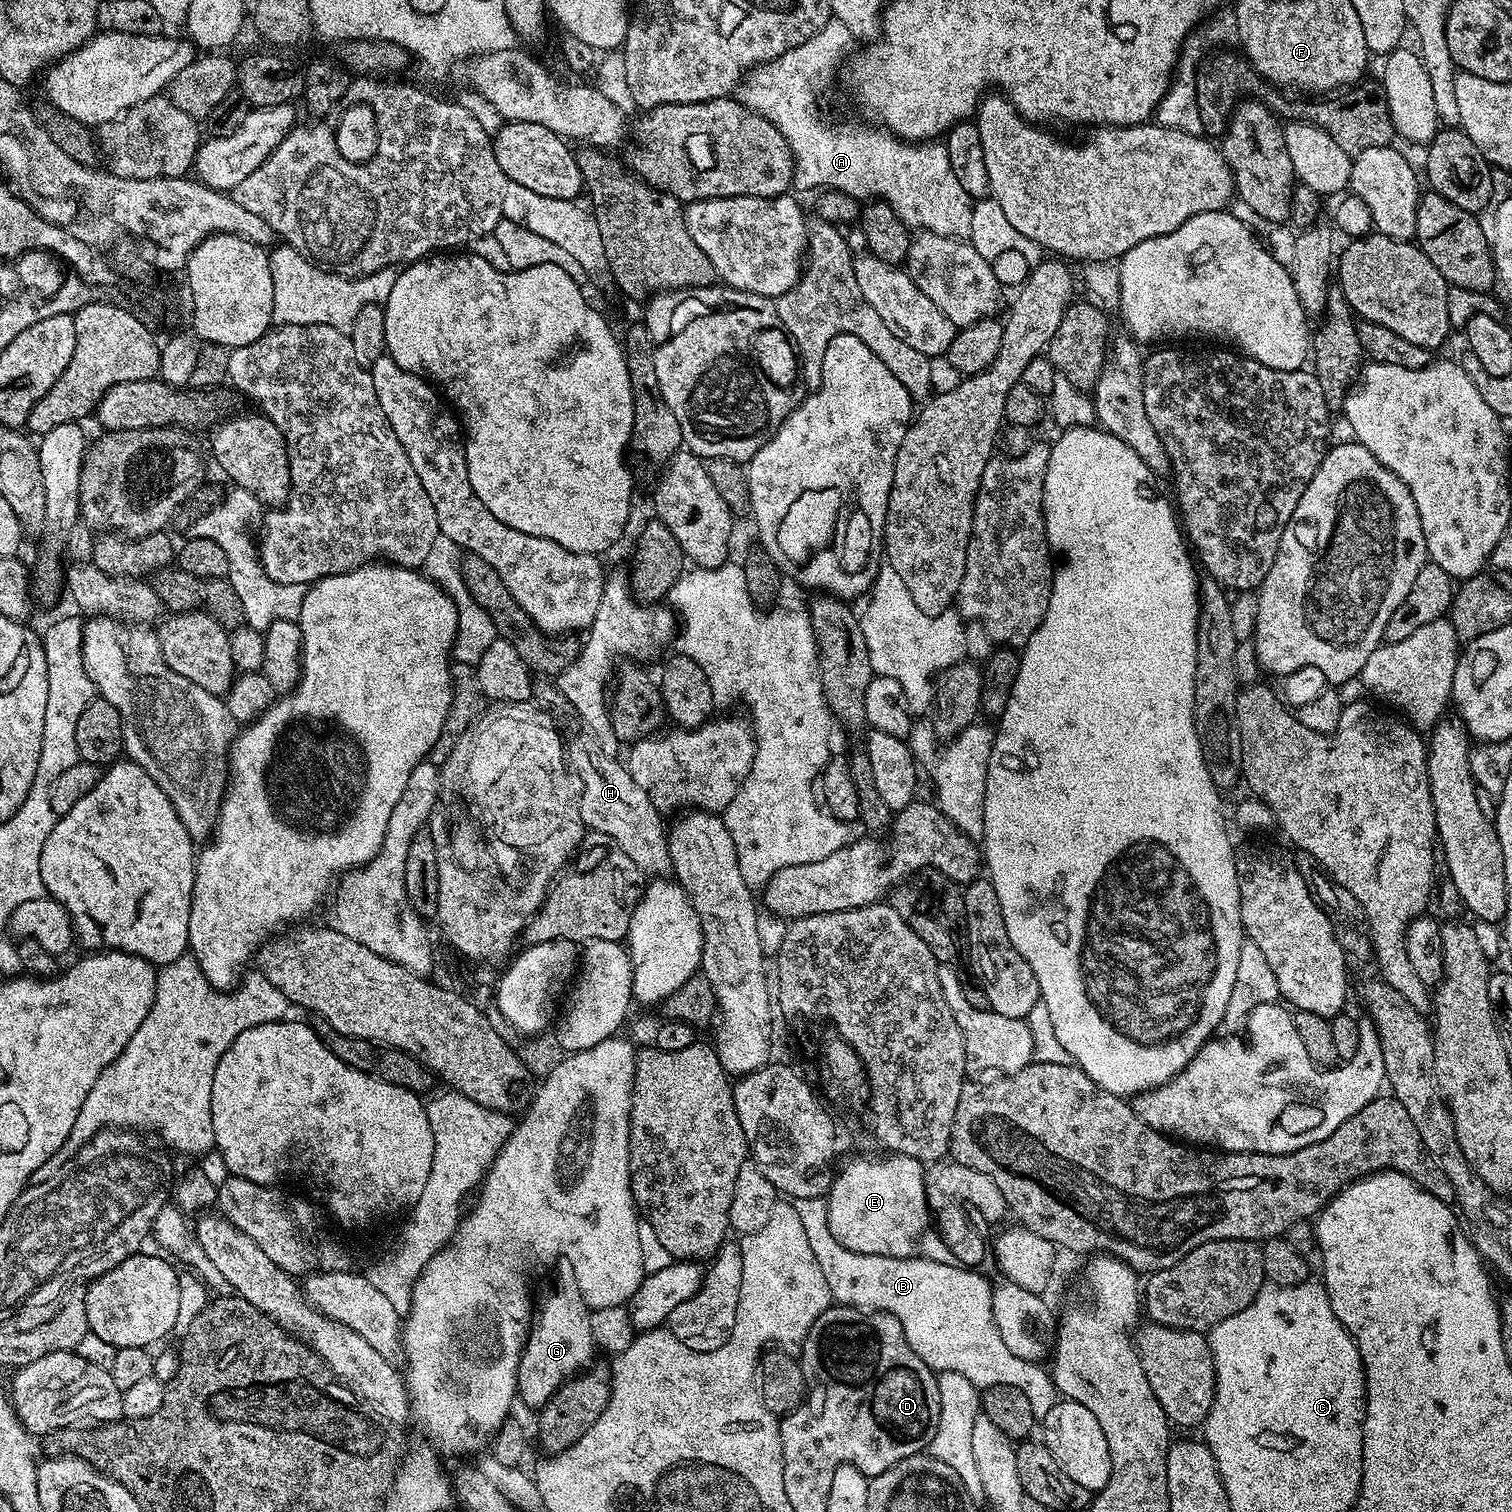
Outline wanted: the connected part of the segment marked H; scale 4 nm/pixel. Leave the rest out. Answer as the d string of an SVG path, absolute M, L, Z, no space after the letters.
M569 739L566 744L566 756L570 761L570 767L582 785L580 809L582 810L585 825L593 833L601 834L600 832L605 832L612 839L611 843L620 851L625 852L640 867L641 873L648 875L649 872L649 877L652 878L660 878L671 873L672 859L668 853L666 820L664 824L663 818L660 817L663 816L661 809L656 808L654 802L650 802L646 790L642 790L642 786L638 786L634 782L634 778L630 778L627 767L621 761L619 764L619 759L616 756L607 756L602 749L596 747L595 743L587 743L583 744L580 740L571 741Z

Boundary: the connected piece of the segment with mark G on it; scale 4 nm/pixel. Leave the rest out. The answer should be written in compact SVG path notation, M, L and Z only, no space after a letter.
M571 1279L564 1280L544 1301L539 1301L534 1312L534 1319L528 1329L528 1341L524 1344L524 1352L518 1362L516 1371L516 1390L519 1403L528 1408L539 1410L562 1385L584 1371L593 1363L592 1351L597 1351L594 1334L591 1333L591 1311L588 1303L582 1298L579 1288Z

